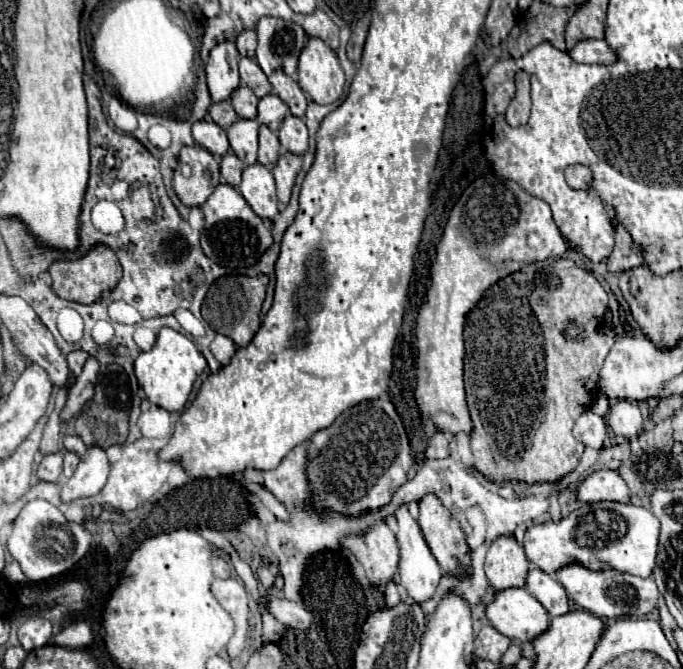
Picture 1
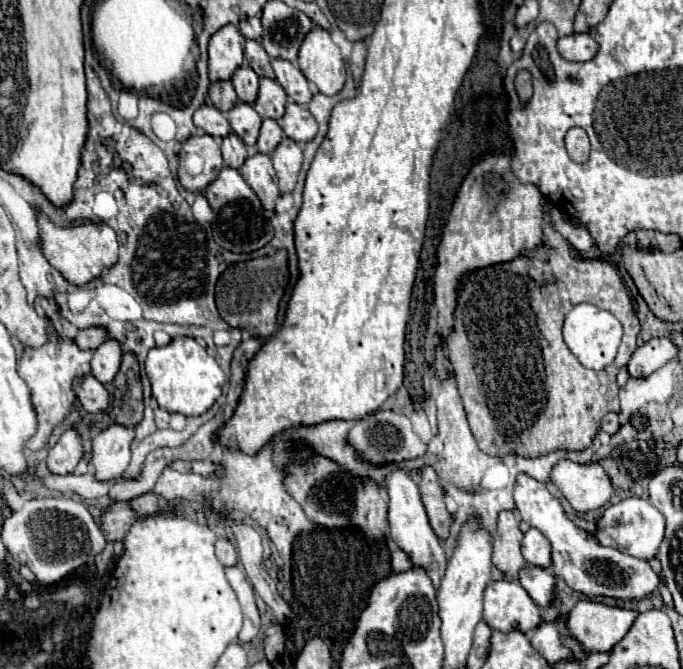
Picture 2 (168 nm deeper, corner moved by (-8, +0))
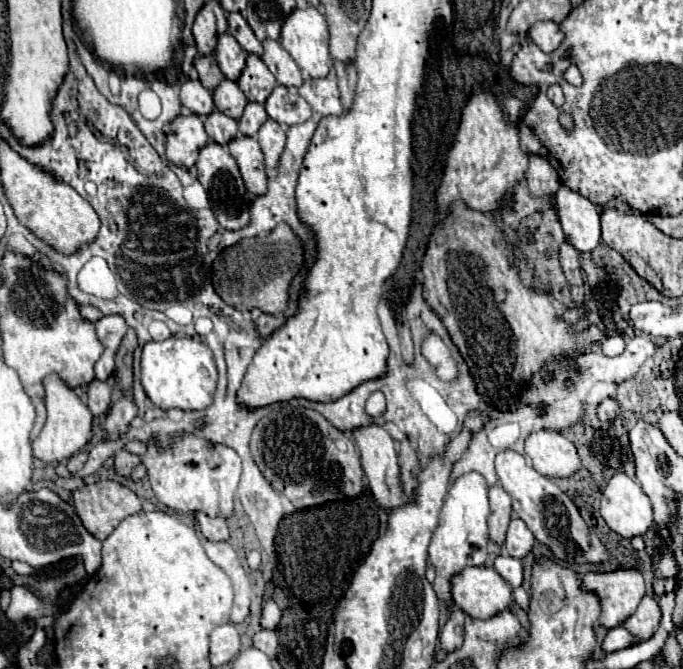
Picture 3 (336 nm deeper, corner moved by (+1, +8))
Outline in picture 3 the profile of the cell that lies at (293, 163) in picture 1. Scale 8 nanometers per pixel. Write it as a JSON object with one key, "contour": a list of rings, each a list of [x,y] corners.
{"contour":[[[266,120],[260,130],[258,130],[258,142],[262,146],[262,152],[264,152],[264,160],[266,160],[266,166],[268,168],[274,168],[280,160],[280,154],[284,150],[284,144],[286,144],[286,132],[280,128],[278,122],[274,120]]]}

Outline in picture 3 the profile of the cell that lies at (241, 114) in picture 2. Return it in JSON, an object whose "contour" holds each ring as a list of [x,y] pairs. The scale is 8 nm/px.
{"contour":[[[224,78],[212,92],[214,96],[214,106],[216,110],[220,110],[222,114],[238,120],[244,112],[244,106],[246,106],[246,96],[242,94],[242,90],[238,88],[238,84],[234,80],[228,80]]]}

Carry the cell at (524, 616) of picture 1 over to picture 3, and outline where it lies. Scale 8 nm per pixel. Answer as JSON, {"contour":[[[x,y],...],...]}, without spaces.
{"contour":[[[470,566],[462,570],[462,574],[454,574],[454,582],[450,582],[450,594],[452,594],[452,602],[460,610],[464,610],[464,614],[480,620],[492,618],[498,612],[510,608],[514,600],[508,582],[504,582],[504,578],[494,568],[488,566]]]}

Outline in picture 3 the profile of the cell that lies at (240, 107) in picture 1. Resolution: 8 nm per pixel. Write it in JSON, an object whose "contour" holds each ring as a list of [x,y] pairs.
{"contour":[[[228,32],[220,34],[214,54],[216,54],[216,62],[218,62],[220,70],[224,72],[224,76],[230,80],[238,80],[244,70],[244,64],[246,64],[246,52],[236,42],[236,38]]]}

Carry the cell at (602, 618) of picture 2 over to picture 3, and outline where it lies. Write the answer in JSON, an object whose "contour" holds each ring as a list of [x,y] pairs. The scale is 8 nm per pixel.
{"contour":[[[638,568],[586,572],[582,576],[582,584],[586,590],[598,594],[602,604],[602,614],[598,622],[606,628],[616,628],[624,624],[646,594],[646,584]]]}

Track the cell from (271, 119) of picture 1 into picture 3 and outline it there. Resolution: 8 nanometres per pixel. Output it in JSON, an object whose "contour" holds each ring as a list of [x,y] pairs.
{"contour":[[[248,54],[246,56],[246,66],[244,66],[244,70],[238,78],[238,86],[250,102],[264,104],[264,100],[268,98],[268,94],[276,86],[276,78],[268,70],[268,66],[260,60],[260,56]]]}

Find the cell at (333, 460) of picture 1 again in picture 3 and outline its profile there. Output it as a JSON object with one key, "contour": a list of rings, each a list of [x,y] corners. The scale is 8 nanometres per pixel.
{"contour":[[[374,392],[368,402],[366,402],[366,414],[370,418],[378,418],[380,414],[384,414],[386,410],[386,400],[384,400],[384,394],[382,392]]]}

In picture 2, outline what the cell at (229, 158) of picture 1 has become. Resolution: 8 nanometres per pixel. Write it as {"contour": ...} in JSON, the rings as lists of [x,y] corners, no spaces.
{"contour":[[[229,134],[221,140],[221,152],[225,164],[235,166],[235,170],[239,170],[247,160],[247,146],[235,134]]]}

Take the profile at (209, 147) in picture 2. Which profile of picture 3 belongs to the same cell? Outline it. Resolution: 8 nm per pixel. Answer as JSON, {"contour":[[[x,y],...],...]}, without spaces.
{"contour":[[[192,112],[180,114],[170,122],[166,156],[174,164],[184,164],[186,168],[190,168],[196,164],[198,152],[206,142],[208,142],[208,136],[206,136],[202,118]]]}

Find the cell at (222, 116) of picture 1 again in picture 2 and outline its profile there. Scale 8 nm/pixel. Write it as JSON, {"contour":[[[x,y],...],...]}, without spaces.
{"contour":[[[229,80],[227,82],[213,82],[209,88],[209,98],[211,98],[213,106],[221,112],[229,112],[239,102],[239,98],[233,90],[233,84]]]}

